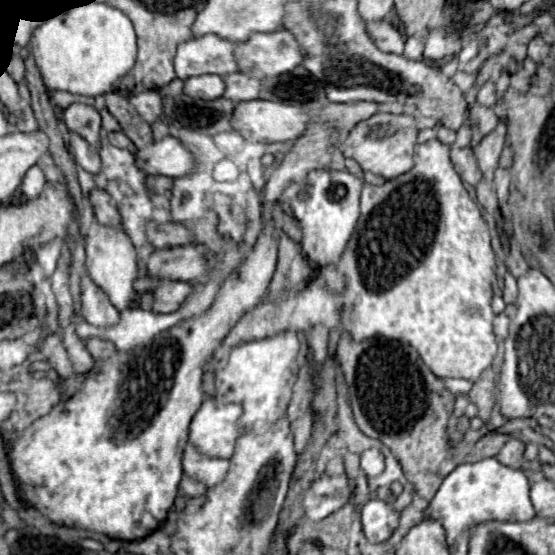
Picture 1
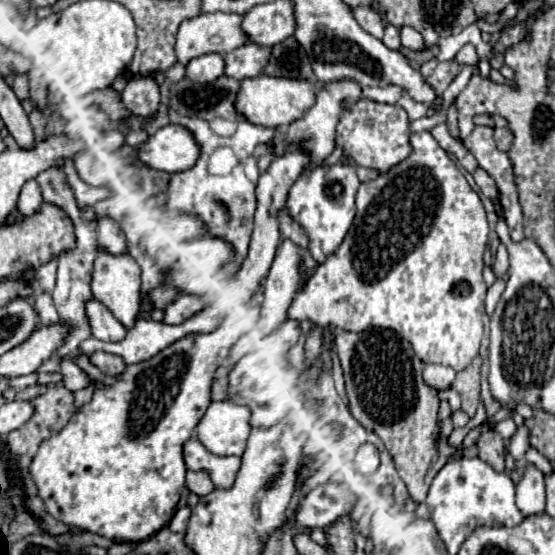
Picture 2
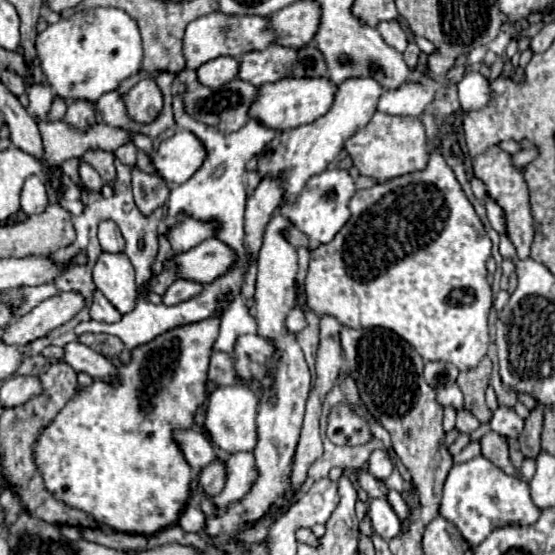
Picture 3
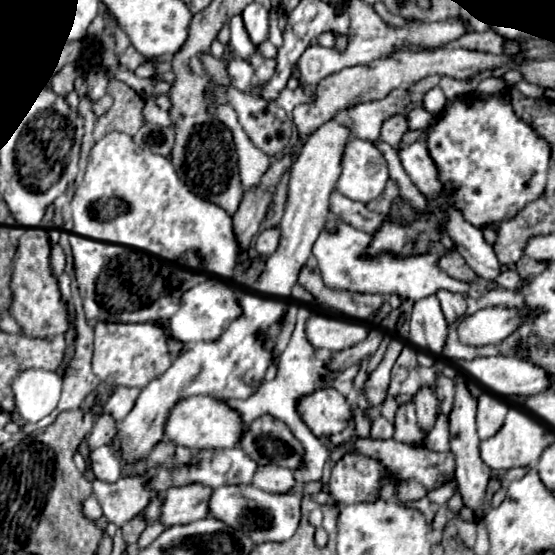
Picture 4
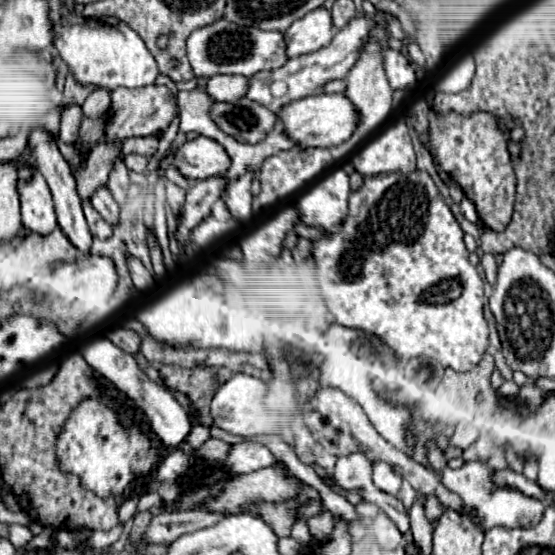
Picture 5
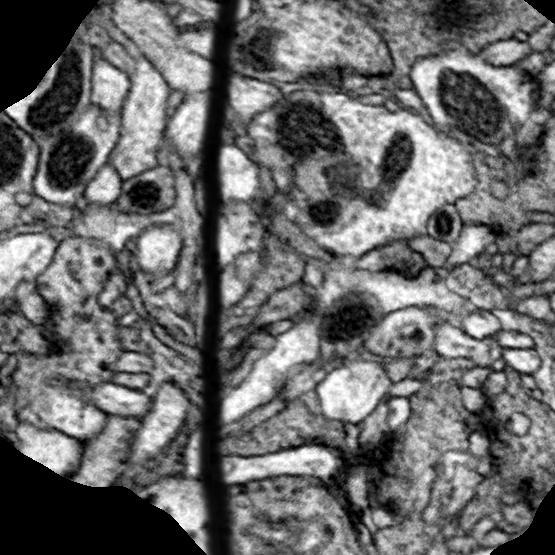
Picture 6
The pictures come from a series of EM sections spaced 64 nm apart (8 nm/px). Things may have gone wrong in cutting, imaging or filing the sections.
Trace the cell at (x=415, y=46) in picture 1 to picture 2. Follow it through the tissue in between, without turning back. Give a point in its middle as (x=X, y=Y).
(x=391, y=39)

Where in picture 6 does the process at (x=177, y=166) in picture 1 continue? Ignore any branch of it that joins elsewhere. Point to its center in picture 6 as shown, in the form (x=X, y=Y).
(x=160, y=245)

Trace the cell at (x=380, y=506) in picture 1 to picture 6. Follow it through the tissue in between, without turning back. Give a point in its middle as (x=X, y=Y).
(x=527, y=362)

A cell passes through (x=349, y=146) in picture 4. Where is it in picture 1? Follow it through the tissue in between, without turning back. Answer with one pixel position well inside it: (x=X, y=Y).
(x=214, y=432)

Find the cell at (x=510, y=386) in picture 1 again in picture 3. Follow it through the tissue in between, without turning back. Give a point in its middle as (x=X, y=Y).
(x=544, y=349)

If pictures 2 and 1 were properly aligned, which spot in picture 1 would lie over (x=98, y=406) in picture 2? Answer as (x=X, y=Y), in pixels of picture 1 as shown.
(x=91, y=396)

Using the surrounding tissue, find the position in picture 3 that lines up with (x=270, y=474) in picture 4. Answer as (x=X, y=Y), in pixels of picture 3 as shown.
(x=227, y=73)

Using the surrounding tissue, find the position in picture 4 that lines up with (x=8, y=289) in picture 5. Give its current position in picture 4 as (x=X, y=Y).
(x=552, y=388)

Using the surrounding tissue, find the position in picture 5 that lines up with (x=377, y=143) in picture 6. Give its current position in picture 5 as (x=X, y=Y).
(x=437, y=270)

